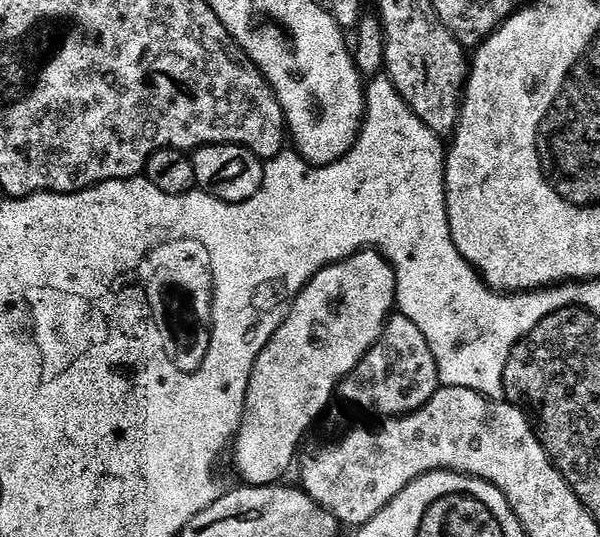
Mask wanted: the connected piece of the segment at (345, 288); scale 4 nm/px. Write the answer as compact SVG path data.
M360 249L353 253L351 257L345 257L342 261L337 261L335 265L324 267L314 278L306 284L298 292L297 297L290 303L289 309L286 311L286 318L280 323L280 327L272 335L272 339L268 339L268 343L264 347L264 351L260 351L260 355L256 359L256 363L252 367L252 375L248 383L248 391L246 392L246 410L242 416L242 422L238 428L238 433L232 442L232 454L234 453L234 469L243 478L241 479L248 485L272 485L283 480L282 477L290 469L290 464L295 464L296 458L299 456L300 448L298 444L302 441L302 436L309 429L310 424L325 411L330 405L330 400L336 397L339 392L342 381L356 367L356 363L360 363L360 359L364 359L364 355L374 346L380 339L380 335L384 331L386 321L390 318L390 314L395 312L396 302L396 279L394 278L394 269L389 261L378 252L377 249Z

